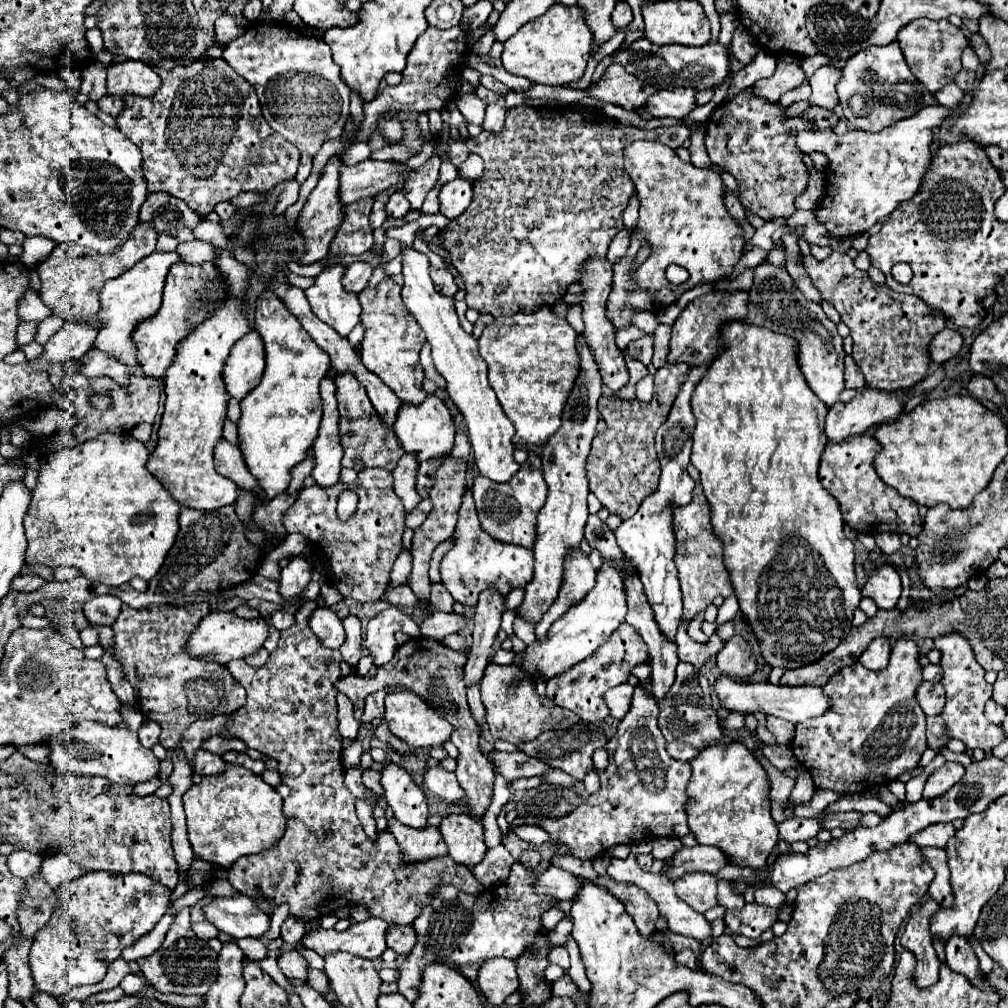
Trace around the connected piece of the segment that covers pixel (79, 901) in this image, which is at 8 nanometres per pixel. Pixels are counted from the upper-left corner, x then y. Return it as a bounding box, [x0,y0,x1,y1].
[30,871,172,997]

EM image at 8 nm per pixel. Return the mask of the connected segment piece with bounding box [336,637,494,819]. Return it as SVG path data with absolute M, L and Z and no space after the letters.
M420 637L420 639L412 639L406 645L396 647L392 661L382 665L382 669L378 669L378 673L374 677L366 679L366 677L358 677L358 675L348 675L348 677L342 677L340 681L336 681L336 689L346 693L350 697L350 701L354 703L354 719L358 723L362 723L364 699L370 693L384 689L386 685L400 685L404 689L410 689L412 693L422 697L430 707L434 707L448 723L452 723L454 733L452 733L450 741L460 751L456 777L458 777L460 787L466 791L468 805L470 805L470 815L480 819L484 815L486 807L492 801L494 771L492 771L492 765L480 753L480 747L478 747L478 741L480 741L478 731L480 731L480 727L472 719L468 703L466 703L466 687L464 687L464 681L462 681L464 679L464 673L462 673L464 663L466 663L466 655L462 651L454 651L454 649L442 645L440 641Z

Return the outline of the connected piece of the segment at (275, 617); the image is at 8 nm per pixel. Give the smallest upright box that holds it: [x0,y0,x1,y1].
[270,611,294,631]

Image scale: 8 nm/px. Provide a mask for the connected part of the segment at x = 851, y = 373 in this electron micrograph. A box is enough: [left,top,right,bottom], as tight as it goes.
[844,355,864,389]

